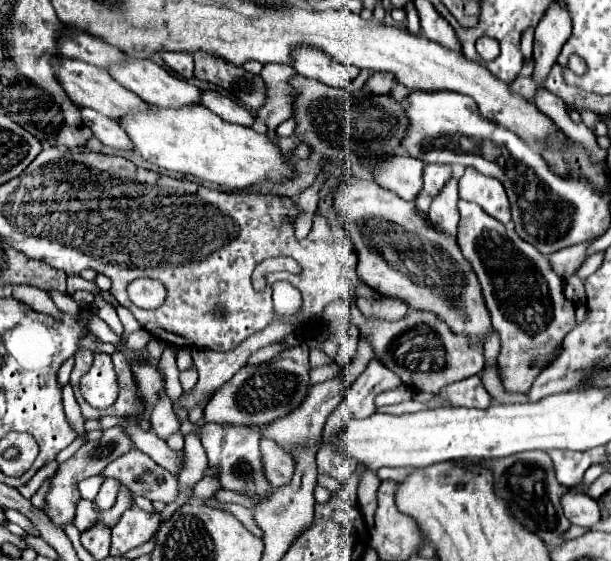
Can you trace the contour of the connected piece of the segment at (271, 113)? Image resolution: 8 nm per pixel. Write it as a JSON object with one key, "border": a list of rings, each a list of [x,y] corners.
{"border":[[[264,64],[260,76],[268,86],[268,100],[258,110],[258,120],[264,120],[268,130],[276,130],[284,120],[292,116],[292,102],[296,92],[288,86],[288,78],[296,70],[288,64]]]}

